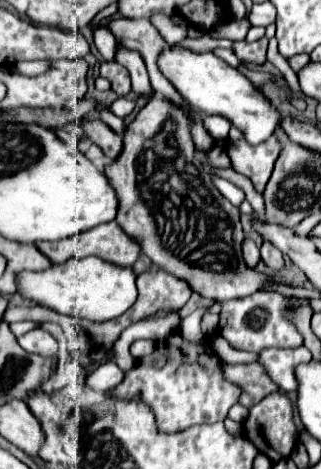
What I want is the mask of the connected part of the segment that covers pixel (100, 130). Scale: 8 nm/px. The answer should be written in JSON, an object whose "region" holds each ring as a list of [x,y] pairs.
{"region":[[[86,117],[82,127],[84,127],[84,133],[86,133],[88,141],[96,143],[104,151],[104,155],[108,159],[116,159],[116,155],[120,155],[120,151],[122,151],[122,137],[118,133],[114,133],[104,121]]]}

